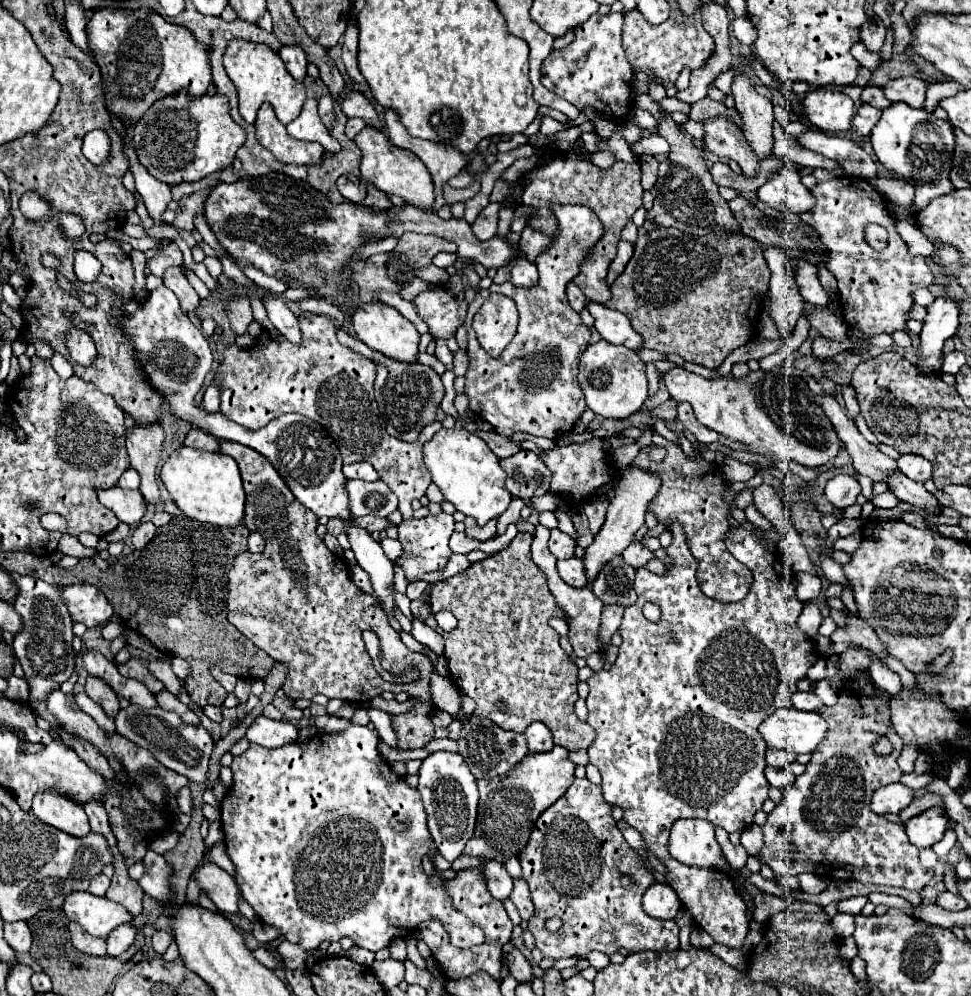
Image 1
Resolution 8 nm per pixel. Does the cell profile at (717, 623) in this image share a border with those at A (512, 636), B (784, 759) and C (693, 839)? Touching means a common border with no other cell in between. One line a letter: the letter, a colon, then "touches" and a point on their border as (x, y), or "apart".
A: touches (594, 733)
B: touches (764, 758)
C: touches (682, 862)

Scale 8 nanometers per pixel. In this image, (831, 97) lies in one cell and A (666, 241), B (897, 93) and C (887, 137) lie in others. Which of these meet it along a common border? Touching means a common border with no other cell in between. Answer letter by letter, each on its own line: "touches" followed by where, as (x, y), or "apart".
A: apart
B: apart
C: apart

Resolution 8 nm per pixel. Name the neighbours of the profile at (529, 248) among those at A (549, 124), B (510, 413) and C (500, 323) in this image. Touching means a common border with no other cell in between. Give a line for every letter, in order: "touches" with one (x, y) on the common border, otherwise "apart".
A: apart
B: touches (543, 252)
C: apart

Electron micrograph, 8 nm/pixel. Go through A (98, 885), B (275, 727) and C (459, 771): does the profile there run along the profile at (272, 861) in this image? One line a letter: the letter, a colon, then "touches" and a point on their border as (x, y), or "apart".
A: apart
B: touches (273, 747)
C: touches (426, 820)

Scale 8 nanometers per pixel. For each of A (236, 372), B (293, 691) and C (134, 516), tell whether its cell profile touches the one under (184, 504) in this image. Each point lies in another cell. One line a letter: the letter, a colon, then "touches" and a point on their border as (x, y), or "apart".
A: apart
B: touches (241, 480)
C: apart

